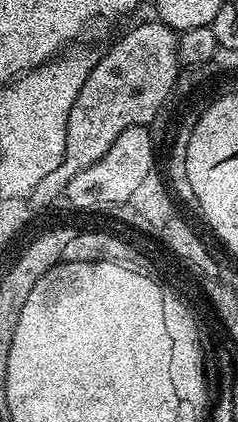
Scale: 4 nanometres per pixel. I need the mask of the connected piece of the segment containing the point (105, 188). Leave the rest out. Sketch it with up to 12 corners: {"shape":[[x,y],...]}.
{"shape":[[146,125],[129,127],[71,184],[81,211],[123,205],[155,169]]}

